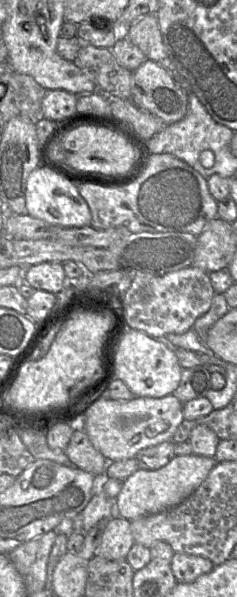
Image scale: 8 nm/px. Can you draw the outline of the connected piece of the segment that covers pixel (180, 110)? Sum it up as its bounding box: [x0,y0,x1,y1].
[131,59,188,125]

